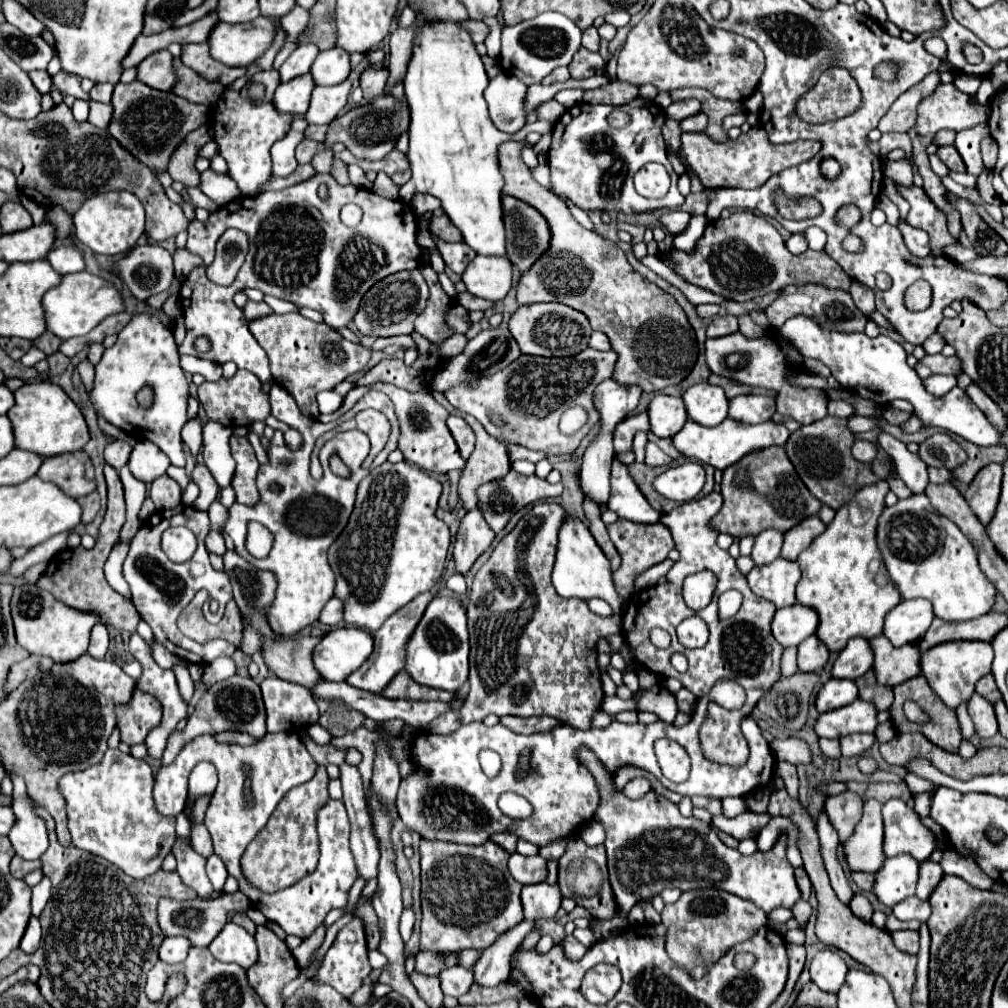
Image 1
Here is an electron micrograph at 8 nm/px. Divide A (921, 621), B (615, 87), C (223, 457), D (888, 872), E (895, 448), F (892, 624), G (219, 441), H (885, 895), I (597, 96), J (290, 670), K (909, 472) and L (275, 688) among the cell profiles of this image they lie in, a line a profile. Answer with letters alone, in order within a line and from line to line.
A F
B I
C G
D H
E K
J
L

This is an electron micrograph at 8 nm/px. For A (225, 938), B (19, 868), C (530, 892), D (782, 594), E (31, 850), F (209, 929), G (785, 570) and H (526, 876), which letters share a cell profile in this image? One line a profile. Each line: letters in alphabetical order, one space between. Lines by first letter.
A
B
C
D G
E
F
H

